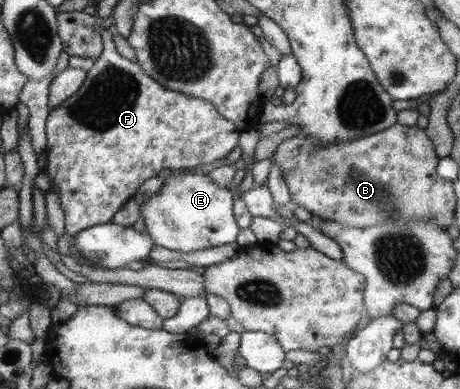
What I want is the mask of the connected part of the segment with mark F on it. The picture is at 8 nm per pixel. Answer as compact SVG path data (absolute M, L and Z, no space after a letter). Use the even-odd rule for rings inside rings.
M102 29L100 36L101 54L86 71L83 84L73 96L50 110L45 122L47 166L43 171L52 183L51 191L58 194L65 213L64 233L56 243L61 257L69 255L69 242L76 232L109 222L123 203L136 196L139 185L148 177L196 165L206 168L237 146L241 134L234 122L227 121L211 102L169 90L143 72L137 63L123 59L115 51L108 29Z

